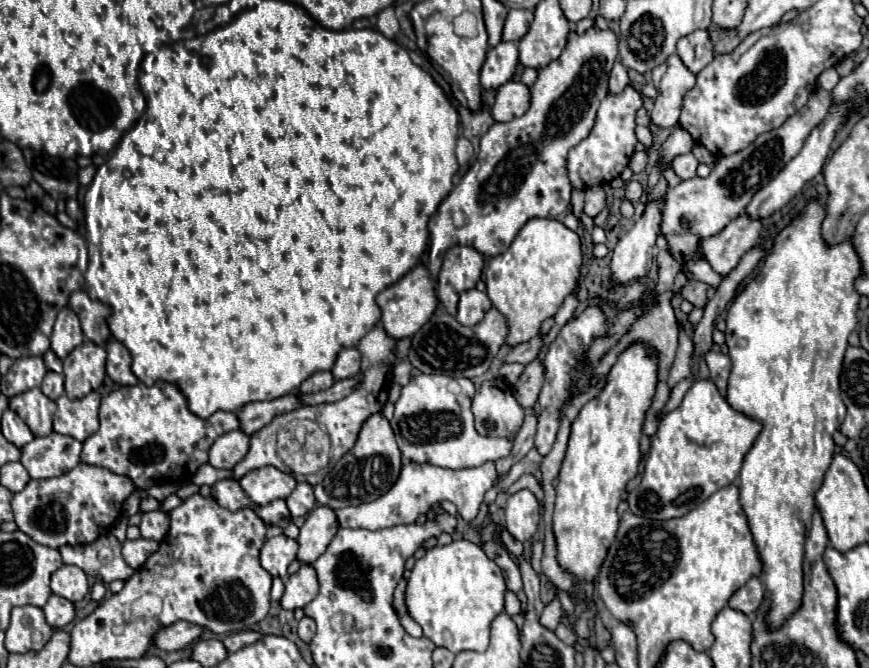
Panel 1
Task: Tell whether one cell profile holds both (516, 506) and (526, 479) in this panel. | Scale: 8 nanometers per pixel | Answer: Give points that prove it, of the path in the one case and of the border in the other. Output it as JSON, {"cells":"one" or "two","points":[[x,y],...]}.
{"cells":"two","points":[[509,495],[513,495],[517,492],[520,492],[521,490],[527,489],[530,490],[538,498],[538,501],[541,504]]}

